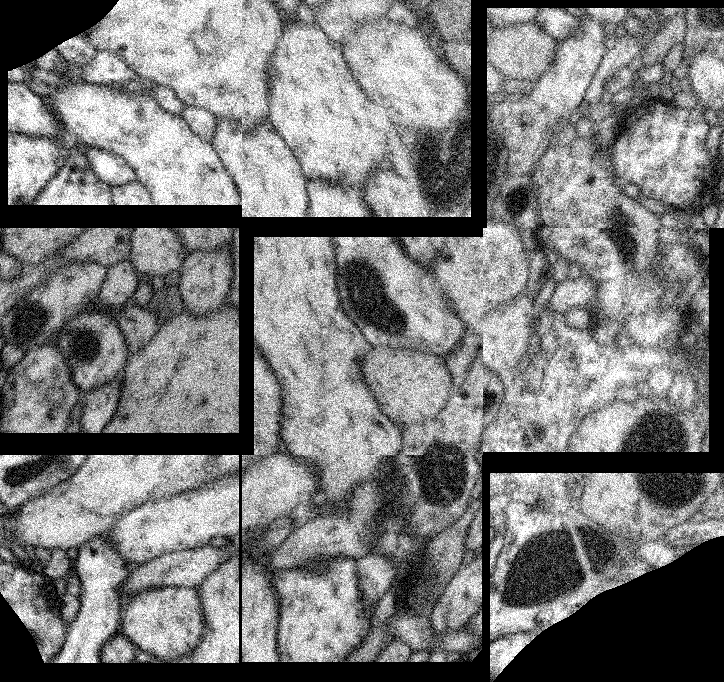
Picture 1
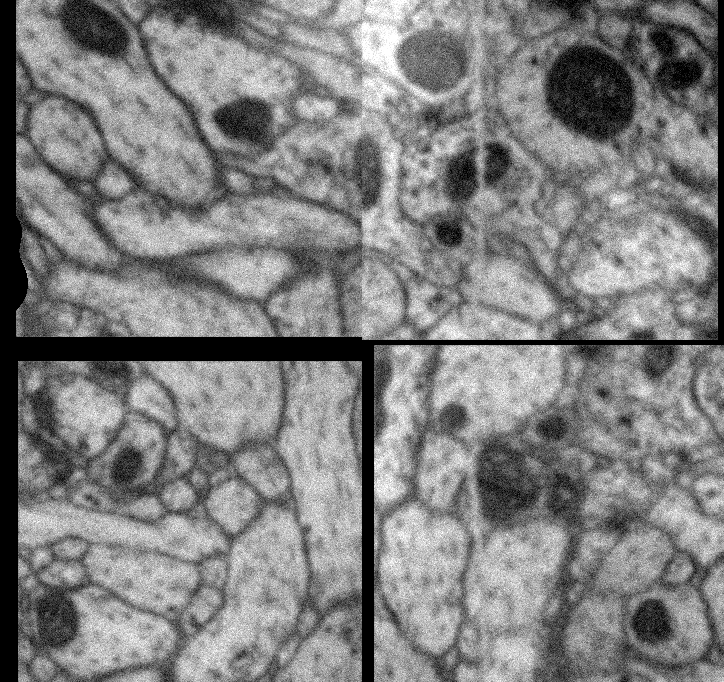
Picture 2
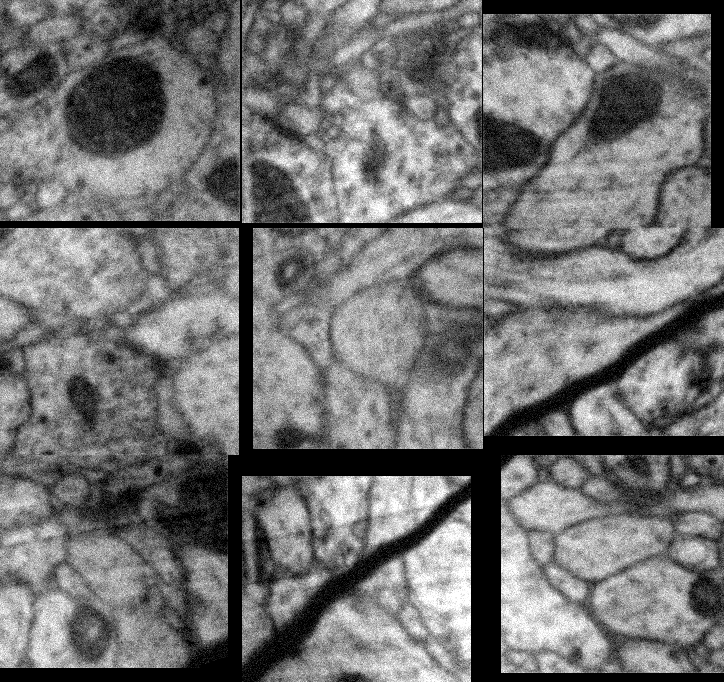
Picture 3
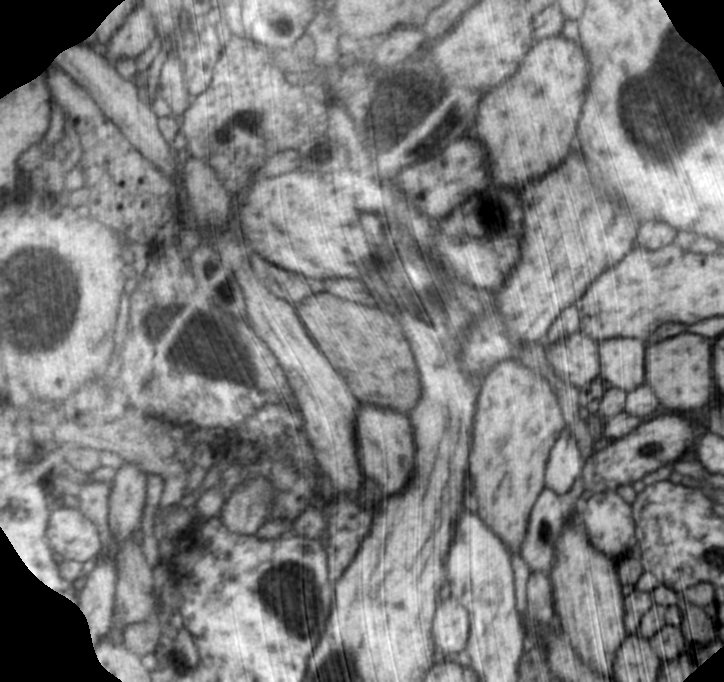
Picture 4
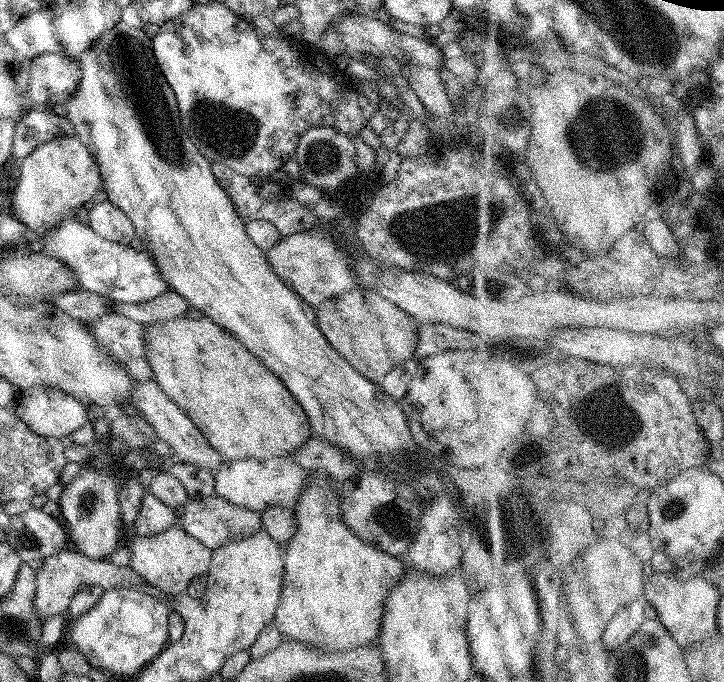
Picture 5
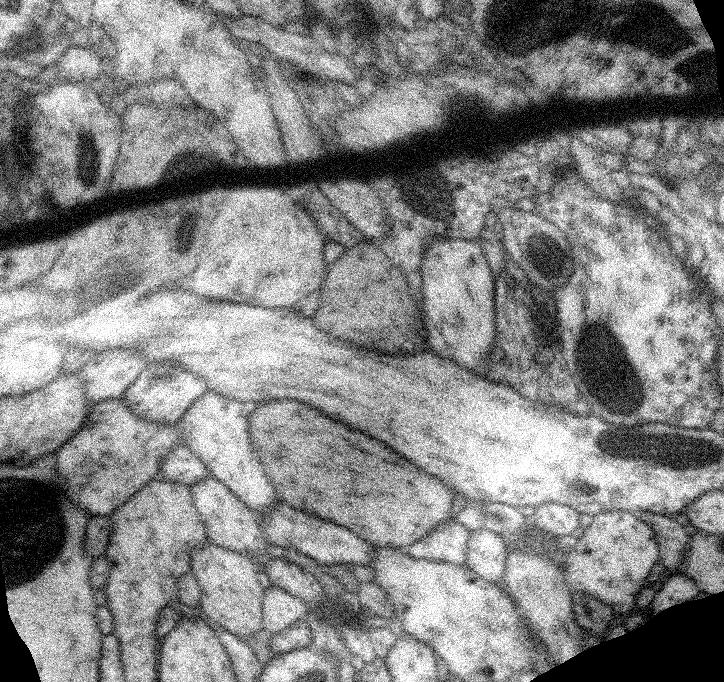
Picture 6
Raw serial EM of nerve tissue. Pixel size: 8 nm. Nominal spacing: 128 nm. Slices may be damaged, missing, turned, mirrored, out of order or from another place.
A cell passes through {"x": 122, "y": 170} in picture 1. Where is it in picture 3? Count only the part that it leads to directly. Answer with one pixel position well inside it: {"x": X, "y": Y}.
{"x": 578, "y": 590}

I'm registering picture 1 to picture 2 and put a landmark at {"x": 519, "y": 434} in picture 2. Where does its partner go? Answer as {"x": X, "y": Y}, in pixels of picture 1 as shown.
{"x": 459, "y": 192}

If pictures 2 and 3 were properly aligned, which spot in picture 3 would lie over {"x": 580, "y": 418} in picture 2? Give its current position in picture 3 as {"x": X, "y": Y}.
{"x": 149, "y": 433}

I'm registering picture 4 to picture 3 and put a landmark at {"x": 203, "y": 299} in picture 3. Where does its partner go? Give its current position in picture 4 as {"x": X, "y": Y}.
{"x": 199, "y": 242}

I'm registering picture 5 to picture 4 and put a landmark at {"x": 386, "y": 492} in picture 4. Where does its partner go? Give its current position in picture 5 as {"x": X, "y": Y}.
{"x": 257, "y": 246}

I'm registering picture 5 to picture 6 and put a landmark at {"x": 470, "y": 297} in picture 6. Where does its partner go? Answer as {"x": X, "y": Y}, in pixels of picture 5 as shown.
{"x": 324, "y": 251}

